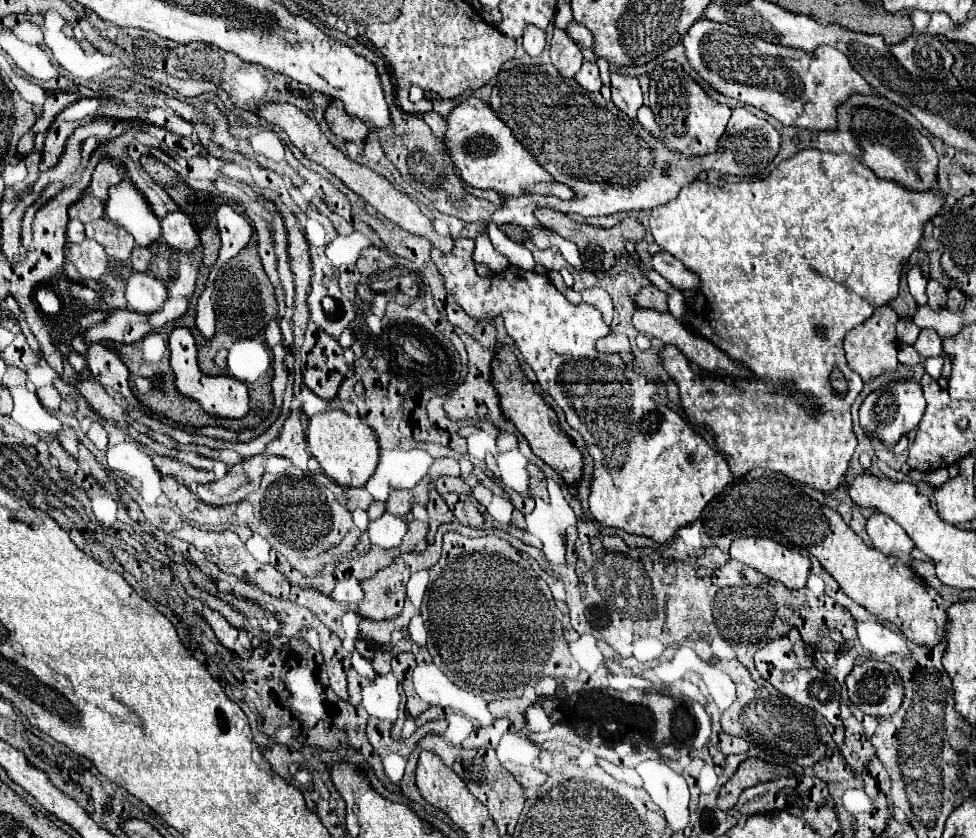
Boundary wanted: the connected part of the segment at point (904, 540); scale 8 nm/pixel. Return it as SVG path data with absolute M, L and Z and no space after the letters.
M872 514L866 524L868 536L876 550L880 550L884 556L908 556L914 548L914 542L890 516Z

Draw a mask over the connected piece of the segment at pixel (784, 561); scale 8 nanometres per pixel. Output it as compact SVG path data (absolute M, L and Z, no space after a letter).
M736 538L730 546L730 556L756 568L764 576L782 582L790 590L806 586L810 558L788 550L770 538Z

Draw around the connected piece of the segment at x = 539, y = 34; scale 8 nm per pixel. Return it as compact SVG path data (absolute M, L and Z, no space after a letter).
M526 28L524 36L522 36L522 44L524 44L524 50L526 54L530 56L540 56L544 46L546 46L546 34L542 30L536 30L536 28Z

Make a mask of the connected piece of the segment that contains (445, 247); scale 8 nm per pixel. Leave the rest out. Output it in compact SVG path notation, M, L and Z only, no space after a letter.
M262 102L258 108L256 108L256 116L270 122L270 124L276 124L280 126L288 138L292 140L292 144L312 162L324 166L330 174L334 174L340 182L344 182L346 188L350 188L354 194L362 196L374 210L378 210L382 216L386 216L388 220L396 222L400 228L412 232L412 234L418 234L418 236L424 236L432 242L434 248L438 248L440 252L450 252L454 248L454 240L452 236L438 236L432 222L422 214L422 210L418 208L418 204L414 204L408 196L400 194L384 176L376 174L374 170L366 168L366 166L360 166L356 162L352 162L346 154L342 154L340 150L336 150L328 138L320 132L320 126L308 118L302 110L298 110L294 104L282 104L282 102Z

